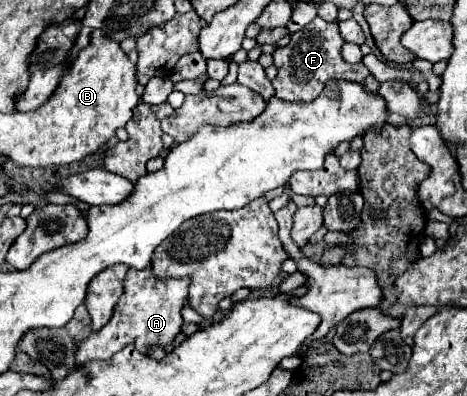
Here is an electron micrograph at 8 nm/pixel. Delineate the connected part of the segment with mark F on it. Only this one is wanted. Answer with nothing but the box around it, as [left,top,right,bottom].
[271,17,379,103]

